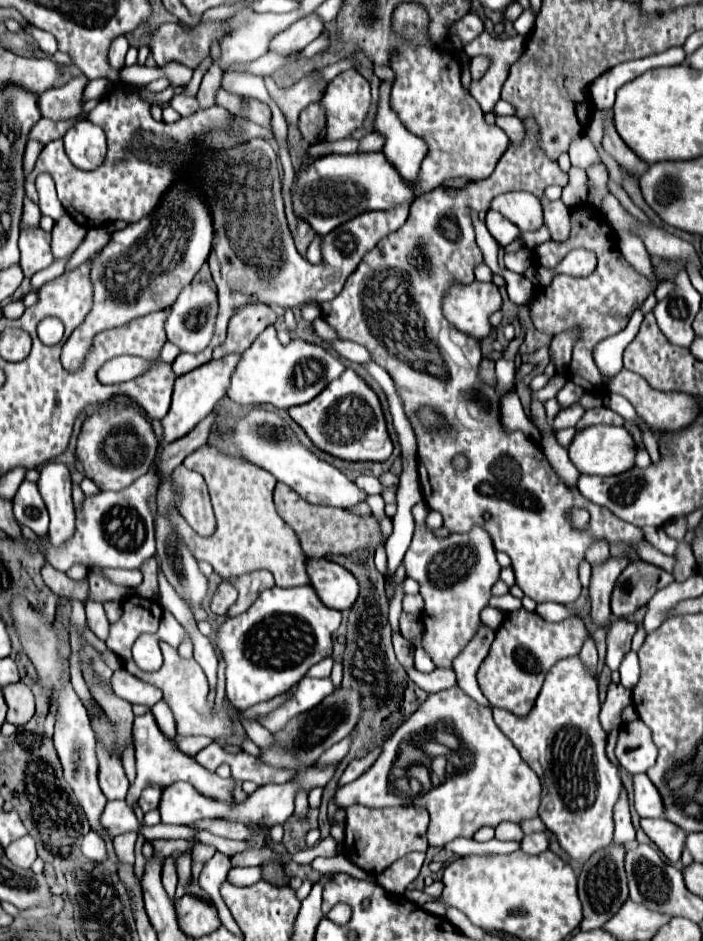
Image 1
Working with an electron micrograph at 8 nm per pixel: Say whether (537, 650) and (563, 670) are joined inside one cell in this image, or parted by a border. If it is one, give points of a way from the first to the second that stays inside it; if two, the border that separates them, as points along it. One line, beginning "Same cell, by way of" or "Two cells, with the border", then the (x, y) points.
Two cells, with the border (492, 708), (499, 707), (514, 713), (518, 717), (527, 717), (534, 708), (548, 671), (562, 659), (579, 656)

